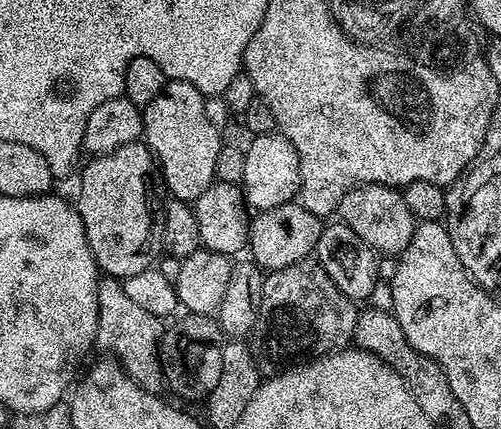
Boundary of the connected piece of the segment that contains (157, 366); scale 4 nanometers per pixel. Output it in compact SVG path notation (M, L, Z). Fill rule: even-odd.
M110 276L104 277L99 284L99 319L95 333L95 346L108 350L110 357L126 370L127 375L150 394L162 395L165 379L163 366L159 363L159 347L165 333L164 319L145 312L134 300L125 296L122 281Z

